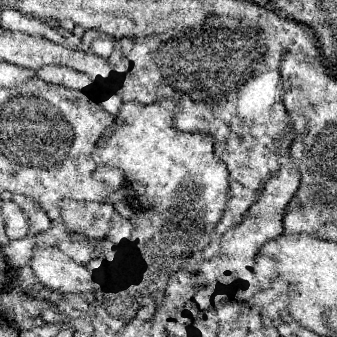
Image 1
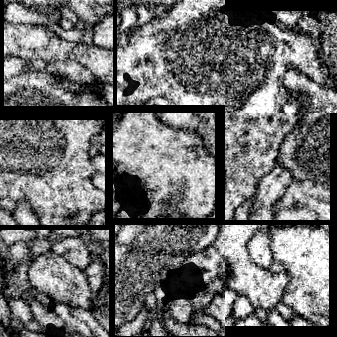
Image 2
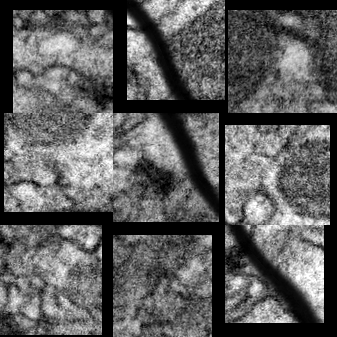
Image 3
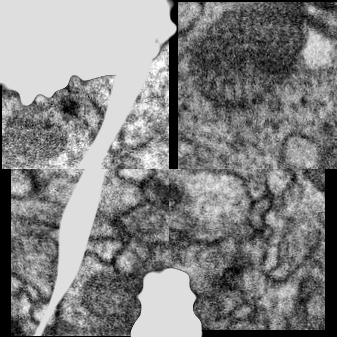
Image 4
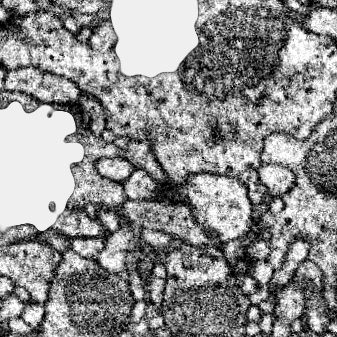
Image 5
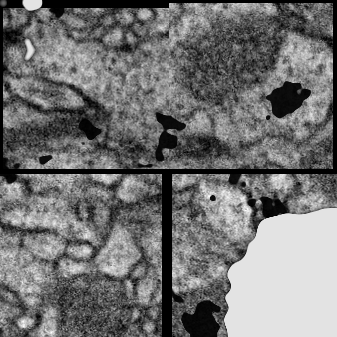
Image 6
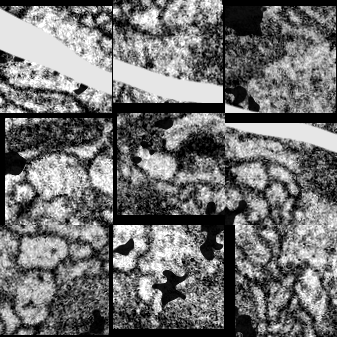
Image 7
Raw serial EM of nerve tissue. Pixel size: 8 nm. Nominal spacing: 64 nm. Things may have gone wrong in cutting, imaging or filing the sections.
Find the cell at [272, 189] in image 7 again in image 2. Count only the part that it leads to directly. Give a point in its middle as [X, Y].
[230, 262]

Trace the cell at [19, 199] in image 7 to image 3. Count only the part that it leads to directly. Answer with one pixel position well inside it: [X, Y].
[45, 178]

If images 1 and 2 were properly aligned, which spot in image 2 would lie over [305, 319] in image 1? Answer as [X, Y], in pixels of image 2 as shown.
[296, 307]

